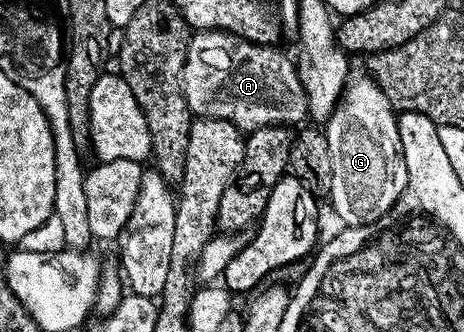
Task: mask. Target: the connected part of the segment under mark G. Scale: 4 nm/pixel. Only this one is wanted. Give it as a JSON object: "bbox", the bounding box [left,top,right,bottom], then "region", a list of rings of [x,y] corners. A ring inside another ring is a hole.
{"bbox":[326,74,408,226],"region":[[[361,74],[356,78],[349,79],[342,99],[332,109],[326,123],[330,160],[334,162],[330,200],[340,207],[340,216],[348,226],[383,221],[408,185],[408,167],[396,125],[397,113],[371,76]]]}

